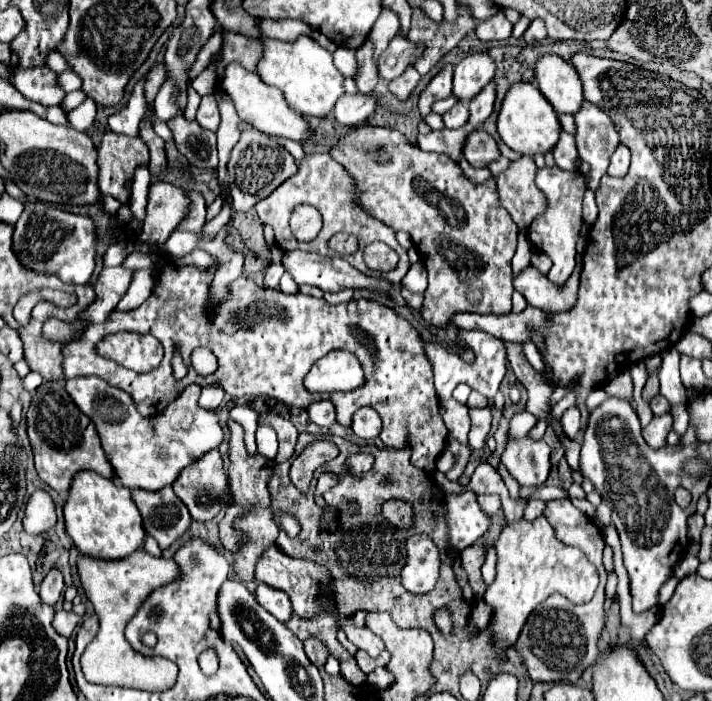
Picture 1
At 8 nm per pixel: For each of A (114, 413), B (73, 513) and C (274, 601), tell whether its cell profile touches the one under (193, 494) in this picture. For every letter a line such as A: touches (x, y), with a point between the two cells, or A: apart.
A: touches (191, 464)
B: apart
C: apart

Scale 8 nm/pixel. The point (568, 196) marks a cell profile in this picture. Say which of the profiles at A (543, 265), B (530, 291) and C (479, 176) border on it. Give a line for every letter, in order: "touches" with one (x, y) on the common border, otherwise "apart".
A: touches (549, 257)
B: touches (567, 280)
C: apart

